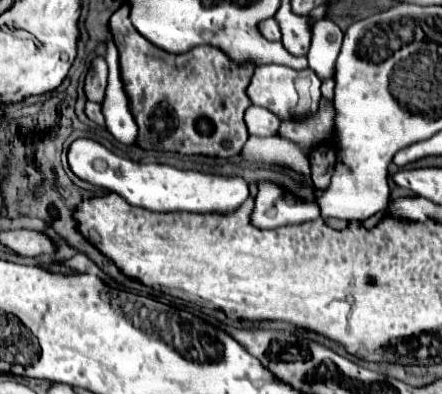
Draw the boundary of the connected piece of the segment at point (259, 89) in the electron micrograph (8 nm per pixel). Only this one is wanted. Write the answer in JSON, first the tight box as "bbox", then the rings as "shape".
{"bbox":[248,64,320,118],"shape":[[[268,64],[268,66],[258,66],[254,70],[252,82],[248,86],[248,94],[252,104],[268,108],[270,112],[278,114],[280,118],[290,118],[296,116],[296,106],[300,102],[300,94],[296,90],[296,80],[308,80],[310,82],[310,110],[308,114],[314,114],[318,108],[318,98],[320,98],[320,80],[316,74],[306,68],[306,70],[292,70],[288,66],[278,66],[278,64]]]}

